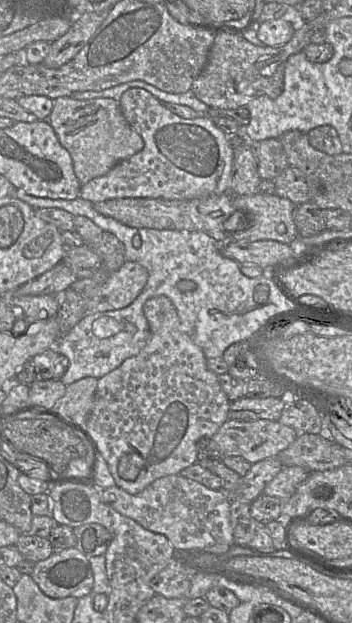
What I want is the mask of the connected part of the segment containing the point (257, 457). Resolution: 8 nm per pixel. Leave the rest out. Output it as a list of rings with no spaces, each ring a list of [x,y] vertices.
[[[227,419],[217,432],[211,437],[218,451],[223,456],[241,456],[250,464],[276,456],[286,449],[298,436],[291,427],[281,424],[277,420],[259,419],[243,421]]]

